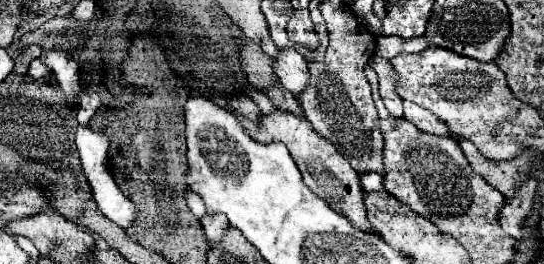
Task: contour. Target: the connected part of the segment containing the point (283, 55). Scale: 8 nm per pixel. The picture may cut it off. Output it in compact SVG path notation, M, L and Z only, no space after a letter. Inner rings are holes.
M282 49L278 55L272 59L274 61L274 71L278 81L292 91L294 95L304 91L308 85L308 65L306 59L296 51L296 49Z

